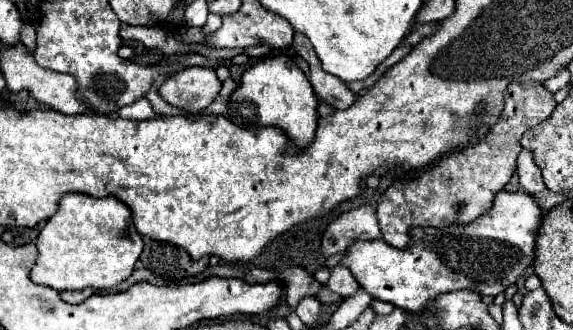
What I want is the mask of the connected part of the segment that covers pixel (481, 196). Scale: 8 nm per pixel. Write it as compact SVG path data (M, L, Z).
M510 84L504 94L500 122L488 130L486 138L480 138L460 152L446 154L416 180L408 184L396 182L382 194L376 206L376 214L384 240L392 246L406 248L410 226L444 228L448 224L472 222L484 214L492 206L494 194L500 192L516 172L516 158L522 150L522 134L540 124L548 114L552 114L554 108L556 100L550 92L544 90L544 86Z

